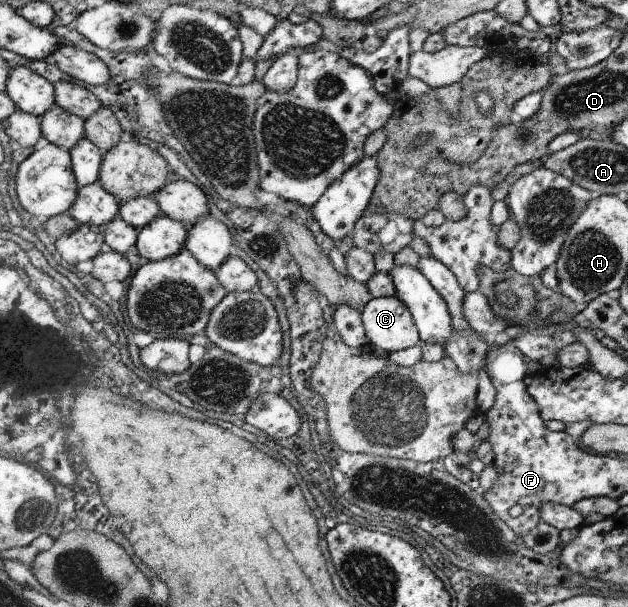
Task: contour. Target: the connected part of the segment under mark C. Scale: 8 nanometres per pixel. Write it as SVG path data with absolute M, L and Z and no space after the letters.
M397 297L372 298L360 311L369 347L381 348L383 352L392 353L421 343L420 336L412 314L403 301Z

